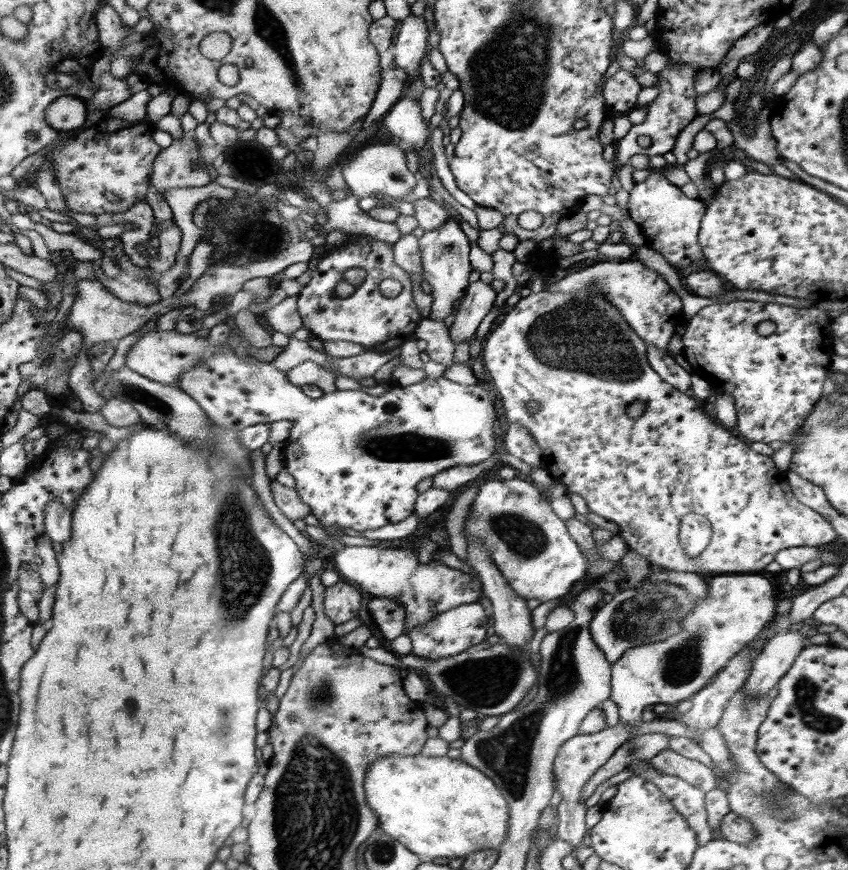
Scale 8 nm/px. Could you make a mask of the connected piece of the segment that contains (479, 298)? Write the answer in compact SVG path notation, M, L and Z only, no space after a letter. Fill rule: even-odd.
M480 279L468 285L449 328L450 338L455 345L456 342L469 341L475 335L480 322L492 310L496 294L489 284Z

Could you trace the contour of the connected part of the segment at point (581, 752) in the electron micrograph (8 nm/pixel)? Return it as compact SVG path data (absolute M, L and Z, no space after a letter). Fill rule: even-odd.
M677 717L673 720L652 720L652 722L638 722L636 728L616 724L613 728L605 727L600 732L594 734L576 734L561 744L560 750L553 762L553 774L555 775L556 792L560 792L561 801L556 805L557 808L557 838L565 840L572 848L577 848L579 844L588 839L588 832L585 825L585 814L587 808L585 801L582 800L582 790L586 782L600 766L602 766L613 754L629 741L633 734L642 736L643 734L654 734L655 732L667 734L668 736L684 736L693 738L693 732L684 728Z

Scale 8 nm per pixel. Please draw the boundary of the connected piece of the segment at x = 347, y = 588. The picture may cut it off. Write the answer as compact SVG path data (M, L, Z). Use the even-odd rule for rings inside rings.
M345 579L325 589L324 614L334 625L344 624L358 615L362 600L360 590L359 585Z

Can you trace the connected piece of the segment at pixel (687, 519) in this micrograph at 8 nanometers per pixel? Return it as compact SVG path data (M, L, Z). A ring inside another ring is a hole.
M696 513L684 515L679 526L679 543L691 558L700 556L712 536L711 522Z

